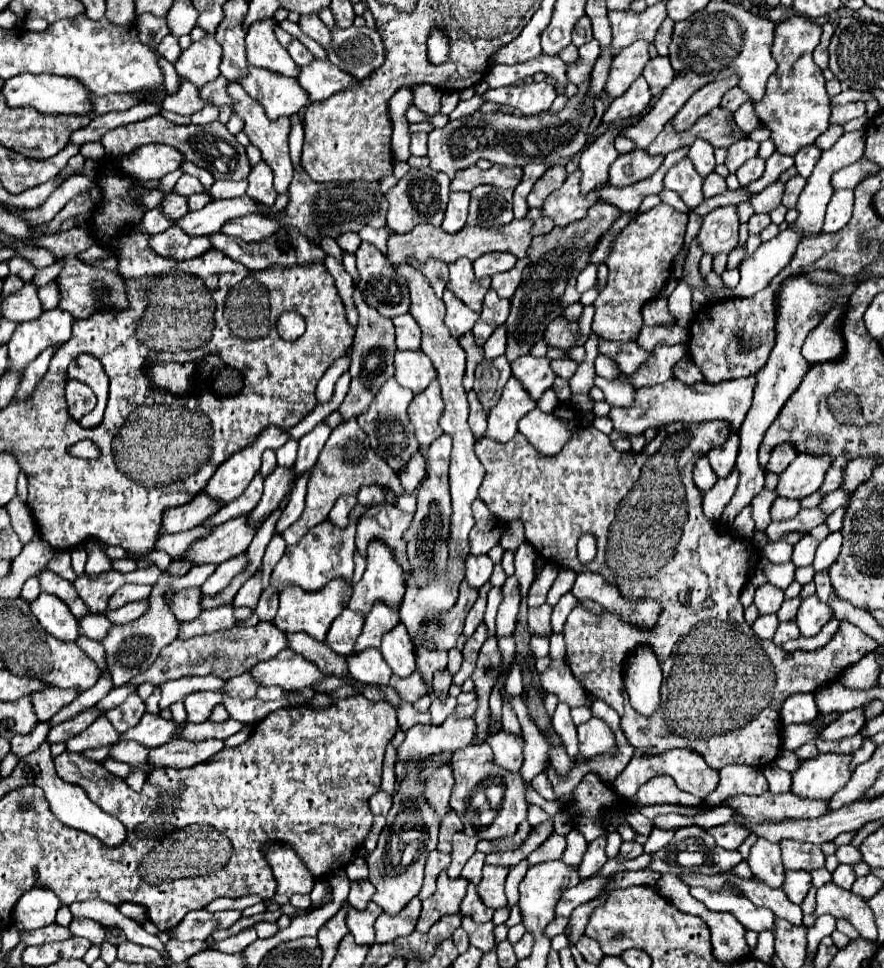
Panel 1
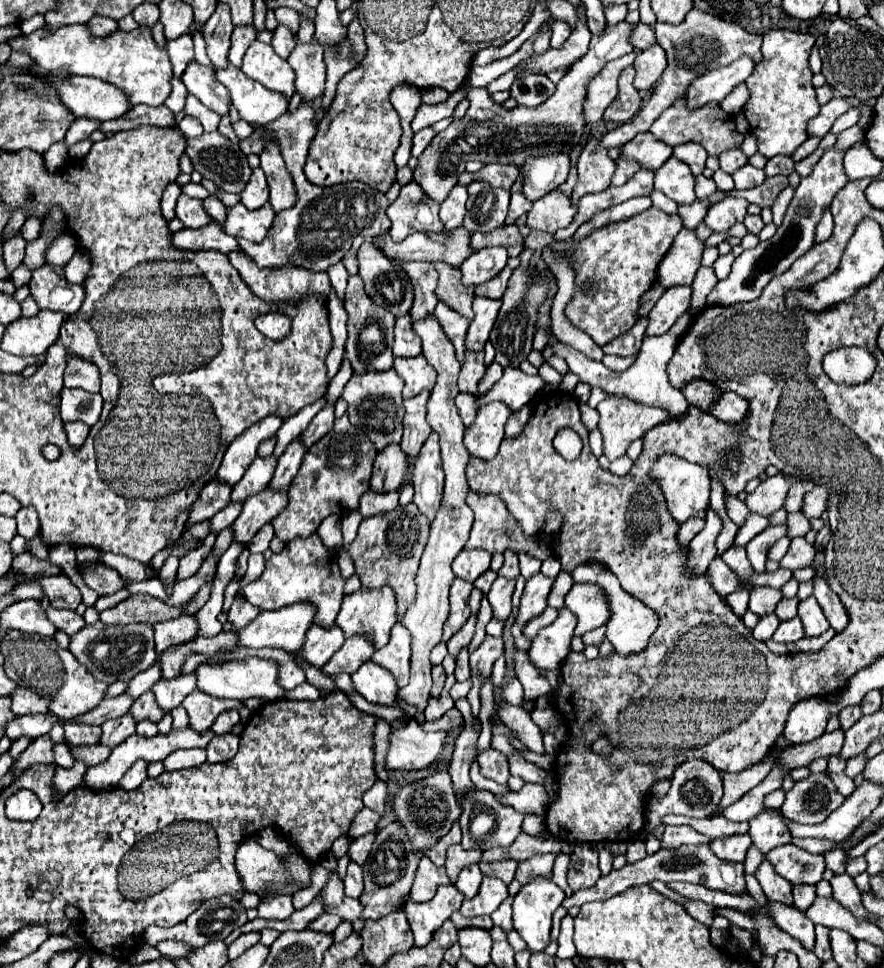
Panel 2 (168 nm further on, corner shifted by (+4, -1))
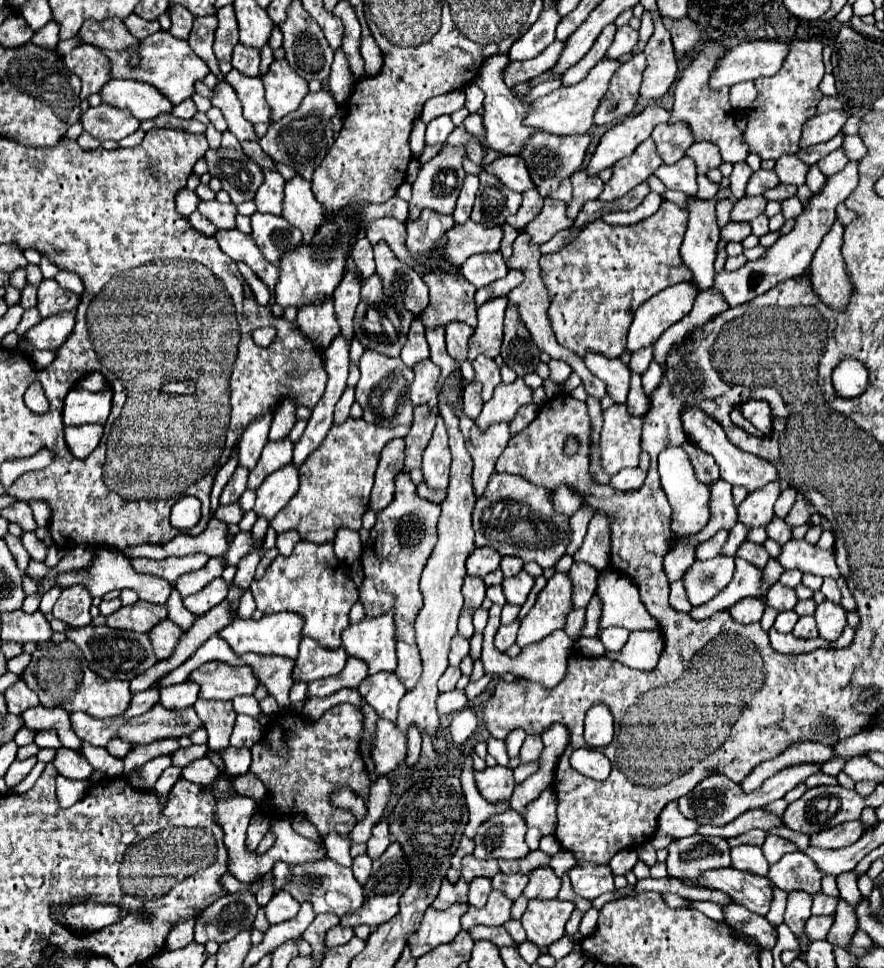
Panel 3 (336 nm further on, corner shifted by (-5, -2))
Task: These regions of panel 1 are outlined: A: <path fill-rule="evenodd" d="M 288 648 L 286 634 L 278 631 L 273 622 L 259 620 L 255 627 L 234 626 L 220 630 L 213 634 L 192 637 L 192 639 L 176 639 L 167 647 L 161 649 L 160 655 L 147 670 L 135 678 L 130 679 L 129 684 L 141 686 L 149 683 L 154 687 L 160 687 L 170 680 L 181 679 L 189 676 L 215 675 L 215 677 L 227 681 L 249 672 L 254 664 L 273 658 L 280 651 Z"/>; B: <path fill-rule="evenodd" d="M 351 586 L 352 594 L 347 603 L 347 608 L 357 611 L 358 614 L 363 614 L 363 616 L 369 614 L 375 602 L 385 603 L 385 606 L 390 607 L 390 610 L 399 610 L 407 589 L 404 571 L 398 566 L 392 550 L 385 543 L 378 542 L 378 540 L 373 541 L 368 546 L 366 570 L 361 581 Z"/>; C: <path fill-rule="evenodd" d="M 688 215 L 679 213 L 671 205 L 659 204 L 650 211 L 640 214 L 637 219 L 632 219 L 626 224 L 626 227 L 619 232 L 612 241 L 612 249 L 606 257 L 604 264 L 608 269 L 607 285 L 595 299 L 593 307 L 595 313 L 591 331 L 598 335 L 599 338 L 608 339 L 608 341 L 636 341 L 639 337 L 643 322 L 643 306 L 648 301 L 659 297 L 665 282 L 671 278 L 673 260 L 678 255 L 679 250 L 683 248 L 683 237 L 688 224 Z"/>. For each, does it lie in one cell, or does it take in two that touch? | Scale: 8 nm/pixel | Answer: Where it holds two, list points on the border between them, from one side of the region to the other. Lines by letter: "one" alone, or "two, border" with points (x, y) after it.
A: one
B: one
C: one

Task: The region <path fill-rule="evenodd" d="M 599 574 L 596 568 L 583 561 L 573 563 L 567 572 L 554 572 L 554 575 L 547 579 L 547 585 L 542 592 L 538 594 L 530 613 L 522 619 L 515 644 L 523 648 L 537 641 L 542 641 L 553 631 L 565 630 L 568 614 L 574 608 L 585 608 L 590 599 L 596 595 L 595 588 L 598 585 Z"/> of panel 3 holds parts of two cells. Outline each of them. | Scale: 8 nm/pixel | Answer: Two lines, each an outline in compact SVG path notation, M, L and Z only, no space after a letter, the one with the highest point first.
M583 561L573 563L568 572L573 584L573 605L575 608L585 608L596 595L595 588L600 573Z
M554 572L537 597L534 607L520 623L515 641L518 647L542 641L553 631L565 630L566 618L575 608L569 572Z

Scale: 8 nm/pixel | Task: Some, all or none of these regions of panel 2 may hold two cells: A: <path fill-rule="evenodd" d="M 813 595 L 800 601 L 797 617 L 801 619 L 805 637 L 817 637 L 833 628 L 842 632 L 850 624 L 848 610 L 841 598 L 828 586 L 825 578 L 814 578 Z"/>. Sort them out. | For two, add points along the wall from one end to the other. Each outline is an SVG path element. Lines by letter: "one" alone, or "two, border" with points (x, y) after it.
A: two, border (813, 595), (822, 611), (830, 626)

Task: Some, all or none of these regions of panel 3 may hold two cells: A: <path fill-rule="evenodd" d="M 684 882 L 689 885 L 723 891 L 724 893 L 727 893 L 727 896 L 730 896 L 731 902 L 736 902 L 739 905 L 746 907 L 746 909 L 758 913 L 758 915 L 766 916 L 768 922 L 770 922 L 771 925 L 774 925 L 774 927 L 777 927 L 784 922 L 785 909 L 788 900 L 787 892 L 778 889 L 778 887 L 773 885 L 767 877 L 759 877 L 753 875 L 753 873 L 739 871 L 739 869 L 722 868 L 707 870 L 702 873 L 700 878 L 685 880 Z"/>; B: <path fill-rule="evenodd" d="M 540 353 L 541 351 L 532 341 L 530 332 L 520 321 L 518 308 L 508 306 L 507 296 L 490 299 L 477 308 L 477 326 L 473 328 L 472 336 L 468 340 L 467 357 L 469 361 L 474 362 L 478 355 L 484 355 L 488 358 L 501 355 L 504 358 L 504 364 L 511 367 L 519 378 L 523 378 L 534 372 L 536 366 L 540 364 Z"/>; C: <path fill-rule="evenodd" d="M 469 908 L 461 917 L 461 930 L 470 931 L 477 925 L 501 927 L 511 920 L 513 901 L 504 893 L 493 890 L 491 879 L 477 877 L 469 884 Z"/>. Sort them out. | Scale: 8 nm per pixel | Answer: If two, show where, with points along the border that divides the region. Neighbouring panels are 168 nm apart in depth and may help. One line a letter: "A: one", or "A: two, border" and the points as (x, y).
A: two, border (772, 884), (773, 896), (769, 903), (769, 910), (764, 915)
B: two, border (507, 305), (502, 321), (502, 340), (499, 354)
C: two, border (492, 889), (483, 906), (469, 906)

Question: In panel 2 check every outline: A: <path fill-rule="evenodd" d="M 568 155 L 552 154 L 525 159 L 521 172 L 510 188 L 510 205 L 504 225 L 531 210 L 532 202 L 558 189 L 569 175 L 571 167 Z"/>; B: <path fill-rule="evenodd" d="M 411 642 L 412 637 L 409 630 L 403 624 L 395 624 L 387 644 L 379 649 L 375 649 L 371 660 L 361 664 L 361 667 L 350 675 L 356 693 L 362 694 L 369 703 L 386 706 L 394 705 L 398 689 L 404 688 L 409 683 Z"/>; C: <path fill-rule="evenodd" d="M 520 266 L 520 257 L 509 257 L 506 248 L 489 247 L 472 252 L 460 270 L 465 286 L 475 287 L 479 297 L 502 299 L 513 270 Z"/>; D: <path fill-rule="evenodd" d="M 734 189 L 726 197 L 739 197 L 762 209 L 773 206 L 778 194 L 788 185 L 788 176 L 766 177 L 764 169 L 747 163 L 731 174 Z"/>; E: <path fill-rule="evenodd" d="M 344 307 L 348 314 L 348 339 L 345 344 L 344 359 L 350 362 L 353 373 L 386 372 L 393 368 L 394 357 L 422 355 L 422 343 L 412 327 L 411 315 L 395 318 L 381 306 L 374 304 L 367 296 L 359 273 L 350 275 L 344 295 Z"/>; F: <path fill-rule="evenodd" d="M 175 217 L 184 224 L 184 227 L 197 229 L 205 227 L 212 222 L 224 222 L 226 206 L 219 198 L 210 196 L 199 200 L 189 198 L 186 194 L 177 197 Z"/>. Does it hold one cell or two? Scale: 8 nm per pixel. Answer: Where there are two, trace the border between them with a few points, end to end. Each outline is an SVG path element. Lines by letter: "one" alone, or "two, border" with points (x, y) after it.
A: two, border (521, 172), (523, 177), (521, 191), (531, 202)
B: two, border (371, 660), (381, 665), (390, 673), (398, 688)
C: two, border (509, 257), (498, 273), (475, 287)
D: two, border (766, 177), (760, 184), (754, 187), (734, 189)
E: two, border (396, 319), (393, 325), (391, 346), (393, 357)
F: two, border (202, 200), (201, 204), (204, 211), (214, 220)

